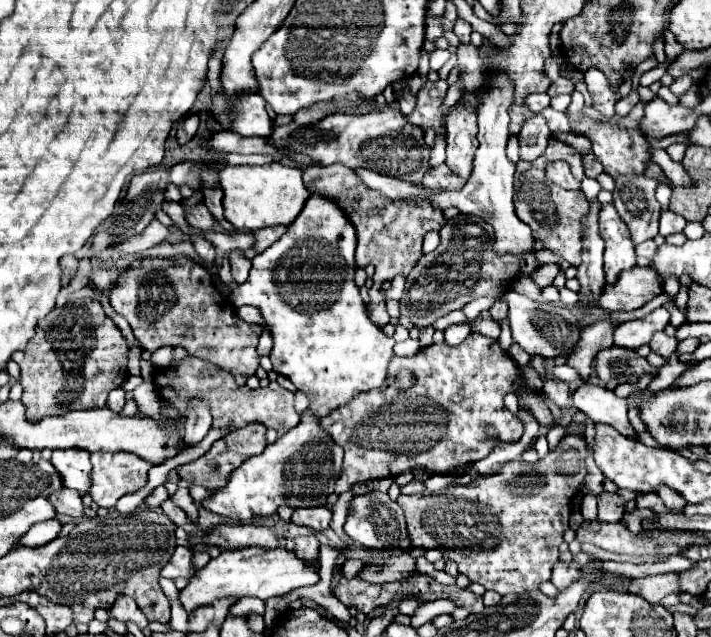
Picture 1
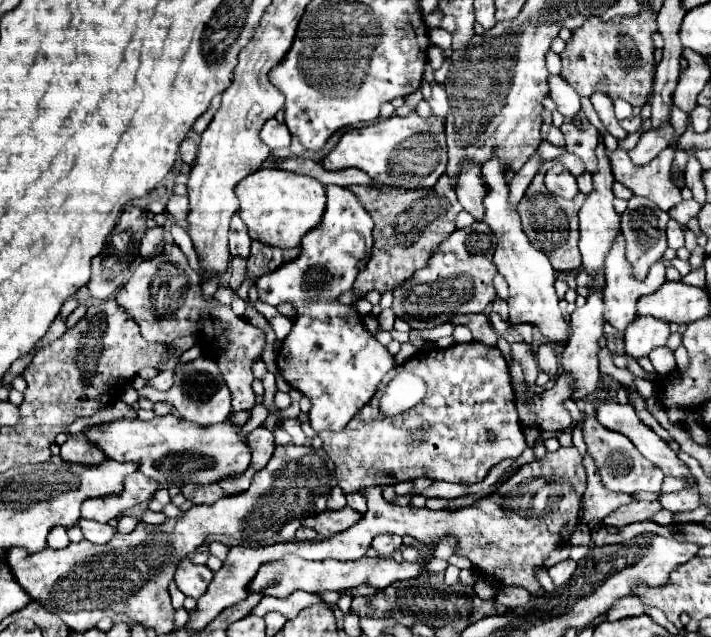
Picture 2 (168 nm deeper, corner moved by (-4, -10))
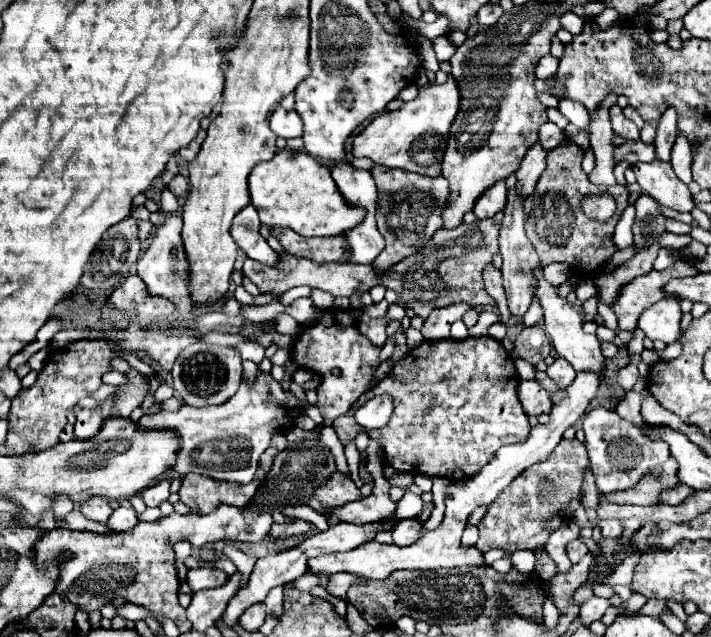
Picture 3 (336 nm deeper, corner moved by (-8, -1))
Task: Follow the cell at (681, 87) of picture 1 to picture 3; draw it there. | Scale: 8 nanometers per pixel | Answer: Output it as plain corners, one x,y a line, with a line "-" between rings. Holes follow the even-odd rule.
652,161
652,163
636,163
634,167
636,179
640,187
656,199
660,205
672,207
680,213
690,213
694,209
694,199
688,189
672,171
670,163

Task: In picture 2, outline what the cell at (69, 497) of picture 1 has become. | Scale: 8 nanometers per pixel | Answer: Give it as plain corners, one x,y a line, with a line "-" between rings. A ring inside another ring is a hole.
80,518
78,522
82,534
86,540
94,542
94,544
106,544
112,540
114,536
114,528
110,524
100,524
100,522
94,522
94,520
86,520
86,518

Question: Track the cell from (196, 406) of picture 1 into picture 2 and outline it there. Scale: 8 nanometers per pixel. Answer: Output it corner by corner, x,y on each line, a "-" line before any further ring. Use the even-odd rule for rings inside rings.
200,356
198,360
186,364
186,366
180,366
176,370
174,386
170,390
166,390
166,392
160,392
160,400
170,402
184,420
190,420
190,422
194,422
194,424
198,424
202,428
220,424
222,420
226,420
226,416
232,410
232,406
230,406
230,390
226,388
226,382
222,380
220,372
218,372
216,362
206,358
206,356

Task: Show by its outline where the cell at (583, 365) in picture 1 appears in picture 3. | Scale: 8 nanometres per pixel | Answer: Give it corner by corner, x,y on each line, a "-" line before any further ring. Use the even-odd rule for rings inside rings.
520,381
518,399
520,399
524,411
532,417
542,415
542,413
550,413
550,409
552,409
552,401
550,401
548,391
542,391
540,385
536,385
536,381

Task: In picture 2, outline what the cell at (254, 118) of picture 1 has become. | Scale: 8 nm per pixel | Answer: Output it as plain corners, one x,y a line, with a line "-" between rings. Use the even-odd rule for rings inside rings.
276,118
266,120
266,124
264,124
262,132
260,132
260,138
270,150
290,146
290,132
288,132
288,128
284,124
280,124

